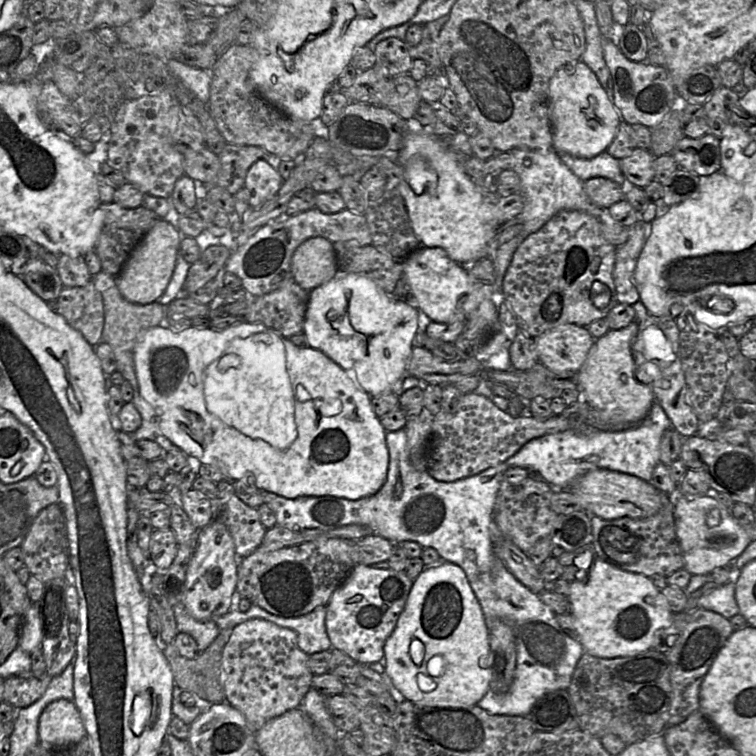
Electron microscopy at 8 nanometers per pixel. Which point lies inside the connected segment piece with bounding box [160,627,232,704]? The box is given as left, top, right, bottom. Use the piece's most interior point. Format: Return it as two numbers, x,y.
202,675

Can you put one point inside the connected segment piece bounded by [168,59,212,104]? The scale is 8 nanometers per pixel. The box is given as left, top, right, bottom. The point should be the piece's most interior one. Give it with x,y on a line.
197,80

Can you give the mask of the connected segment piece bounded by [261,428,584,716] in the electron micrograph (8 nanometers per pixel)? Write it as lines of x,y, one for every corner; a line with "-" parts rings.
404,428
400,429
400,430
397,430
397,431
387,431
386,432
386,436
385,436
385,439
386,439
386,445
387,445
387,448
388,448
388,452
389,452
389,466
388,466
388,471
387,471
387,478
386,478
386,481
384,483
384,485
381,487
381,489
374,495
371,495
371,496
368,496
368,497
364,497
364,498
360,498
360,499
357,499
357,500
349,500
349,499
346,499
346,498
341,498
341,497
336,497
336,496
331,496
331,495
325,495
325,496
301,496
301,497
298,497
298,498
295,498
295,499
288,499
288,498
285,498
285,497
282,497
282,496
279,496
277,494
274,494
272,492
267,492
267,491
262,491
261,492
261,495
263,497
263,502
266,503
275,513
275,516
276,516
276,525
280,526
280,527
283,527
283,528
286,528
286,529
289,529
289,530
292,530
292,531
298,531
298,530
303,530
303,529
320,529
320,530
330,530
330,529
335,529
335,528
339,528
339,527
343,527
343,526
347,526
347,525
352,525
352,524
357,524
357,525
363,525
363,526
366,526
368,527
374,534
377,534
379,536
382,536
383,538
385,539
388,539
389,541
391,541
392,543
395,543
395,544
400,544
401,542
404,542
404,541
415,541
417,543
419,543
423,548
434,548
438,554
441,556
441,559
443,561
448,561
448,562
451,562
451,563
454,563
454,564
457,564
458,566
460,566
463,571
465,572
466,574
466,577
469,581
469,584
474,592
474,594
476,595
479,603
480,603
480,606
481,606
481,609
482,609
482,612
483,612
483,615
484,615
484,618
485,618
485,621
486,621
486,625
487,625
487,620
488,619
499,619
501,621
504,621
506,622
507,624
510,625
510,627
512,628
513,630
513,634
514,634
514,639
515,639
515,646
516,646
516,667
515,667
515,674
514,674
514,680
513,680
513,683
509,689
509,691
507,693
504,693
504,694
498,694
498,693
495,693
493,692
492,690
488,690
486,692
486,694
478,701
477,705
484,709
485,711
491,713
491,714
496,714
496,715
510,715
510,716
527,716
528,713
530,712
532,706
534,705
534,703
541,697
543,696
544,694
550,692
550,691
553,691
553,690
558,690
558,689
567,689
569,687
569,684
570,684
570,681
571,681
571,678
572,678
572,675
573,675
573,672
576,668
576,665
579,661
579,659
581,658
581,656
583,655
584,653
584,648
583,646
580,644
579,641
576,641
572,638
570,638
559,626
557,620
556,620
556,614
546,605
544,604
541,599
539,598
539,596
535,593
533,593
532,591
530,591
527,587
525,587
520,581
517,580
517,578
515,578
513,576
513,574
507,569
507,567
505,566
505,564
503,563
503,561
501,559
499,559
495,553
495,529
496,529
496,524
494,523
493,521
493,514
494,514
494,507
495,507
495,502
496,502
496,497
497,497
497,493
500,489
500,485
501,485
501,481
502,481
502,476
503,474
505,473
505,471
510,468
510,467
513,467
513,466
517,466
517,465
512,465
512,466
509,466
508,464
506,464
505,462
502,462
494,467
491,467
491,468
488,468
476,475
473,475
473,476
469,476
469,477
465,477
465,478
461,478
461,479
457,479
455,481
440,481
440,480
436,480
435,478
433,478
429,473
428,471
419,471
417,470
411,463
410,461
410,456
409,456
409,448
408,448
408,441
407,441
407,435
406,435
406,431

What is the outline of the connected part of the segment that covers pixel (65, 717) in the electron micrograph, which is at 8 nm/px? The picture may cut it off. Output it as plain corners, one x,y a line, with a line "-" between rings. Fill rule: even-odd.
59,699
42,712
38,726
39,742
53,750
77,744
86,731
74,700

